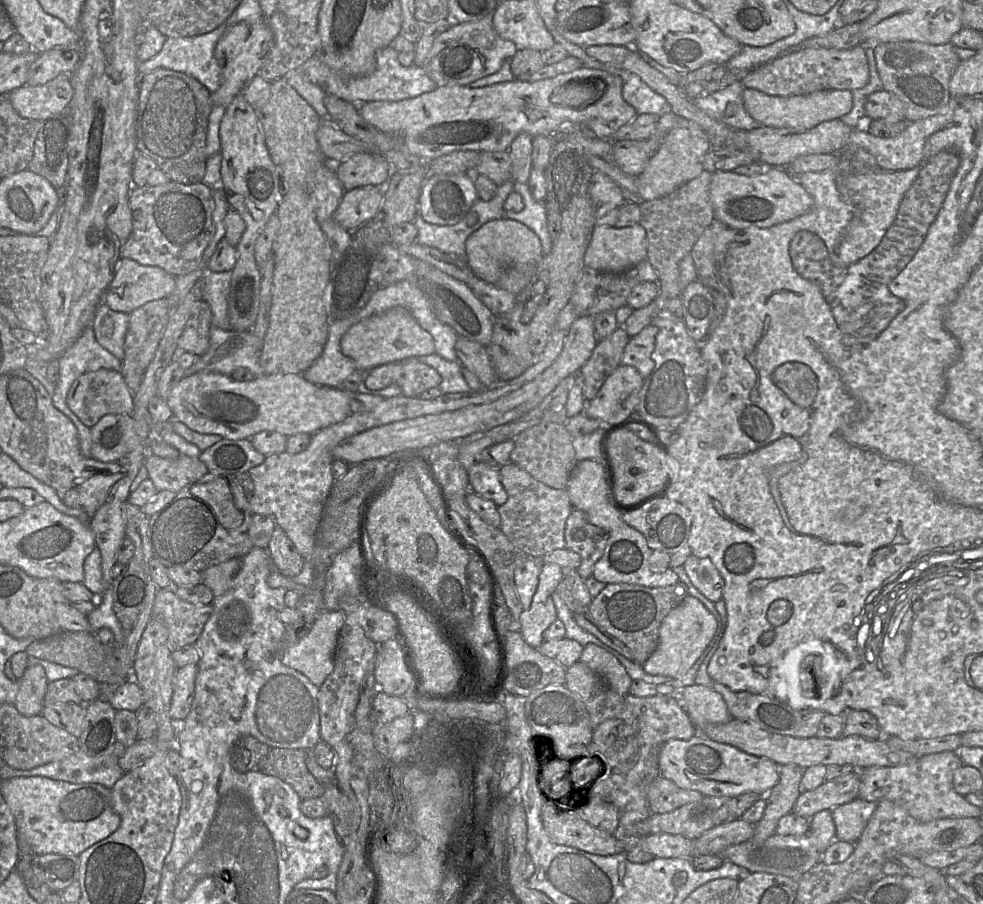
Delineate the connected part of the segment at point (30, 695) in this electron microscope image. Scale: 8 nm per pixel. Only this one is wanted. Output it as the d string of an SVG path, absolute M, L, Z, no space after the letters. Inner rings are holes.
M35 664L25 669L13 704L20 714L29 717L41 713L47 684L46 674L41 665Z

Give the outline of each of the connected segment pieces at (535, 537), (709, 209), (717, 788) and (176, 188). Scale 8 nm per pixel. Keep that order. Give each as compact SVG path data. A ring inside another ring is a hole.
M512 462L500 466L499 470L500 481L508 495L507 501L498 506L500 529L505 536L519 550L537 558L566 548L565 526L572 511L567 490L545 485Z
M704 170L698 177L685 183L672 194L640 204L639 224L646 230L647 259L658 274L659 293L649 305L635 309L624 323L623 327L630 337L652 324L658 313L666 310L665 304L670 299L681 296L679 264L691 253L706 228L714 222L714 209L710 202L712 175Z
M697 735L689 740L667 741L659 754L660 775L678 787L709 796L736 797L746 792L765 796L778 783L780 766L767 758L747 754L731 745Z
M170 180L157 186L133 187L129 195L132 230L121 248L121 257L142 265L157 266L174 277L201 266L203 252L214 233L212 191L203 182L183 184Z

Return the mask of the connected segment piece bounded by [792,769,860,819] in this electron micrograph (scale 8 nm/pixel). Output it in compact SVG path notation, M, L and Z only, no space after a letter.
M860 770L826 780L819 787L802 791L797 798L792 812L798 816L811 819L817 812L832 810L858 798L860 787Z

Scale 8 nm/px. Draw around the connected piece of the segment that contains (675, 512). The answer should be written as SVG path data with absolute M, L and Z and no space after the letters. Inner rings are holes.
M668 497L654 500L638 510L623 513L622 520L644 535L649 548L665 552L669 557L670 568L683 566L692 554L689 546L692 514L678 501Z

